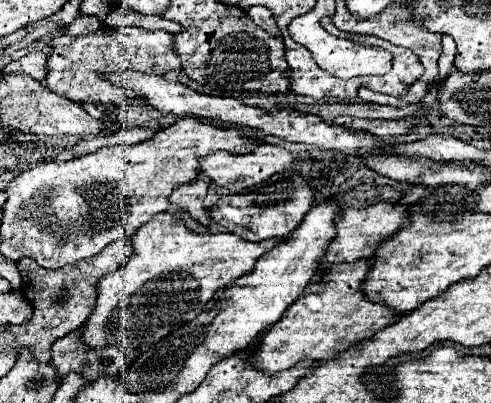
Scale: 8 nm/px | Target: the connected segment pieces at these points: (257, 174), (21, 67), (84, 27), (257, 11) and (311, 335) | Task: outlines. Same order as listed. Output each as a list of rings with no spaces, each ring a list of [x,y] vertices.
[[[259,144],[255,146],[255,152],[247,154],[247,156],[237,156],[237,154],[229,154],[229,152],[215,152],[209,154],[205,158],[201,158],[201,170],[205,176],[209,176],[217,186],[223,186],[227,190],[231,190],[233,194],[239,194],[245,188],[257,186],[263,180],[267,180],[273,174],[285,172],[289,170],[299,158],[291,156],[291,152],[287,152],[283,146],[273,146],[273,144]]]
[[[31,52],[3,68],[3,74],[13,74],[13,72],[23,72],[43,82],[47,76],[47,56],[43,52]]]
[[[79,16],[79,18],[75,18],[69,26],[67,26],[67,30],[65,30],[65,34],[69,34],[69,36],[79,36],[79,34],[91,34],[91,32],[97,32],[101,28],[101,22],[97,20],[97,16]]]
[[[251,6],[251,8],[247,8],[247,14],[249,14],[249,18],[251,18],[257,26],[261,26],[263,30],[267,30],[269,34],[279,36],[279,28],[277,28],[277,24],[275,24],[275,18],[271,20],[271,12],[269,12],[267,8],[263,8],[263,6]]]
[[[359,260],[355,264],[321,264],[315,272],[315,276],[321,278],[315,278],[315,282],[305,288],[305,294],[299,296],[299,300],[291,304],[281,320],[271,326],[249,362],[267,374],[287,370],[303,358],[313,358],[321,364],[331,360],[337,352],[373,338],[381,328],[399,320],[399,316],[387,306],[365,300],[361,284],[367,276],[367,270],[367,260]]]

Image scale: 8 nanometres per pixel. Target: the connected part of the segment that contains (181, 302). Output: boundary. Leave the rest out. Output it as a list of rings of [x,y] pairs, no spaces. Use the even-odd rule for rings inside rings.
[[[171,214],[155,216],[131,236],[135,252],[127,264],[101,278],[97,306],[83,328],[83,342],[93,348],[115,342],[149,348],[203,312],[217,290],[251,272],[255,260],[283,240],[287,238],[249,242],[231,232],[195,236],[195,232],[187,232],[185,224],[175,224]]]

